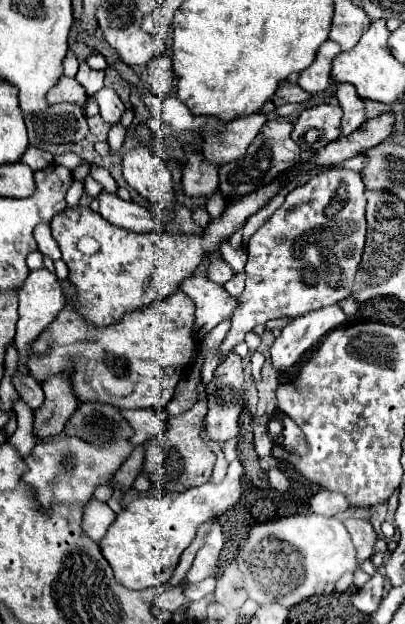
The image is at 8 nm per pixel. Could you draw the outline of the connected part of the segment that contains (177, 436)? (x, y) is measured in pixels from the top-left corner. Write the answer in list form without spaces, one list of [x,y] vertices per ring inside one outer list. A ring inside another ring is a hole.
[[[202,380],[198,382],[196,392],[198,392],[198,402],[190,410],[186,410],[184,414],[168,418],[166,432],[144,444],[144,448],[146,448],[144,472],[152,472],[154,482],[158,486],[166,488],[168,492],[180,492],[180,490],[186,490],[186,488],[200,486],[200,484],[208,482],[210,476],[212,476],[214,464],[216,464],[216,454],[208,448],[208,444],[200,436],[202,420],[204,420],[206,410],[208,410],[206,386],[204,386]]]

